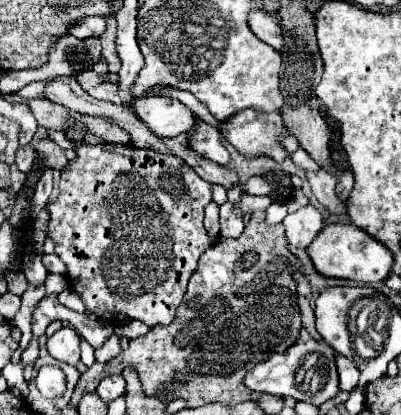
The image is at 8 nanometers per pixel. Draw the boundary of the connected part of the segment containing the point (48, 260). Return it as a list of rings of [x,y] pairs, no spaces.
[[[45,254],[43,256],[43,266],[49,270],[49,272],[53,272],[53,274],[61,274],[61,276],[65,276],[67,274],[67,266],[63,266],[63,262],[55,256],[55,254]]]

